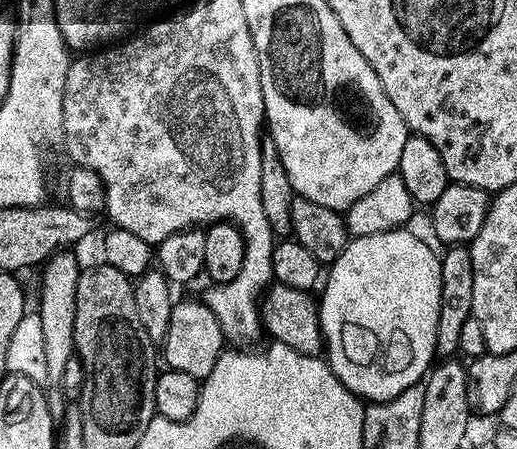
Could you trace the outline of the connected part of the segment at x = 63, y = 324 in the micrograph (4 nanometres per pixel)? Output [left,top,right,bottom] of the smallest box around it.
[37,249,81,421]

